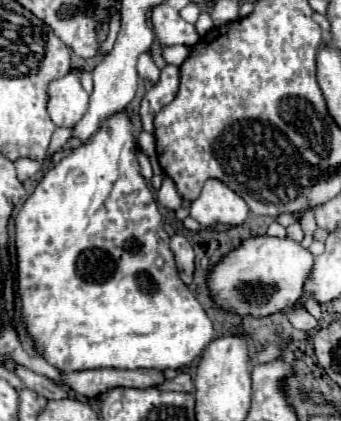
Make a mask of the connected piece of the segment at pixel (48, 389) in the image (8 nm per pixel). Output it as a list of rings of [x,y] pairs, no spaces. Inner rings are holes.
[[[16,366],[16,376],[26,384],[26,388],[38,392],[40,396],[44,396],[44,398],[48,398],[48,400],[58,400],[58,398],[72,396],[72,392],[66,390],[64,386],[52,382],[52,380],[46,378],[46,376],[34,374],[32,370],[28,370],[28,368],[24,368],[24,366]]]

